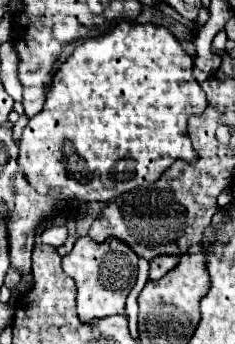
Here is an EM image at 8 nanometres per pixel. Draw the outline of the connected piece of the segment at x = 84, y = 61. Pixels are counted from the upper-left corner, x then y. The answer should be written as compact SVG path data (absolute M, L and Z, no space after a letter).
M119 22L117 28L101 38L91 38L81 42L73 54L61 62L59 70L53 74L53 82L47 90L47 100L43 110L33 116L29 120L29 124L25 126L21 140L19 140L19 168L23 170L27 182L31 184L31 188L35 188L39 194L45 194L51 188L59 188L63 190L65 196L81 200L81 202L111 202L115 200L119 194L125 194L129 190L135 188L145 188L153 182L159 180L159 176L177 160L183 158L187 162L195 162L195 150L191 146L191 140L187 138L187 118L193 114L203 112L207 106L207 98L201 90L201 86L197 84L197 80L193 78L193 58L189 54L185 54L185 50L179 46L177 38L159 24L137 24L137 22Z

